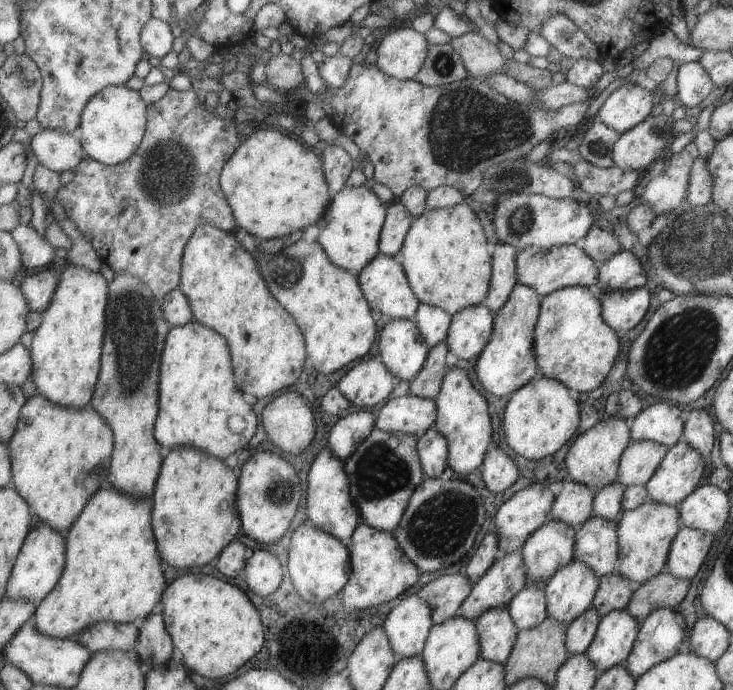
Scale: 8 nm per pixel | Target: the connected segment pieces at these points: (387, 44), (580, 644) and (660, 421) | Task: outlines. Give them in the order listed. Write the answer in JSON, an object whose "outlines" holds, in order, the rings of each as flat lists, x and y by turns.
{"outlines":[[[399,26,388,30,380,41,375,66,386,76,414,79,427,56,428,44,423,34]],[[590,607,567,624,565,630,565,648,567,648,567,652,571,655,585,653,594,638,599,620,600,618,595,610]],[[656,402,628,421,630,441,657,442,668,449,683,435,684,423,679,415,679,408]]]}

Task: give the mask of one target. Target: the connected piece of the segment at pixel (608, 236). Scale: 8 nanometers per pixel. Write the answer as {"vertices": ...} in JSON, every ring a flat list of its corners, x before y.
{"vertices":[[592,228,574,243,577,249,583,250,595,264,601,264,609,261,617,252,620,252,621,246,617,244,616,236,607,230,601,228]]}

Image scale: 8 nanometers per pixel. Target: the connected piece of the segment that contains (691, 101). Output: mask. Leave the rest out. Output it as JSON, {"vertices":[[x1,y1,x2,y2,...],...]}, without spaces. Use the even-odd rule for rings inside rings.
{"vertices":[[690,61,681,63,677,68,676,88,679,102,692,112,714,86,703,66,698,61]]}

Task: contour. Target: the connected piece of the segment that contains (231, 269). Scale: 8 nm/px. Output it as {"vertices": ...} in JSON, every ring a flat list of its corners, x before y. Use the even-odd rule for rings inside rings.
{"vertices":[[203,225,193,230,180,262,180,282,177,289,187,298,193,320,217,332,227,342,236,388,260,399,297,381,306,358,303,334,293,318,269,294,255,256,239,246,231,232]]}

